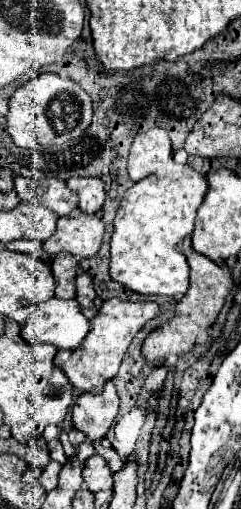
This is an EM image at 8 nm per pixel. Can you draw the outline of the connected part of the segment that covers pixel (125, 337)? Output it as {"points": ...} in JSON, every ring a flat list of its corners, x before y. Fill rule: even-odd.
{"points":[[109,298,101,304,99,314,91,320,91,330,75,350,59,350,55,356,57,366,67,374,69,382,81,392,101,392,105,382,109,382,123,362,123,356,137,336,137,332,161,314,155,302,129,302,119,298]]}

